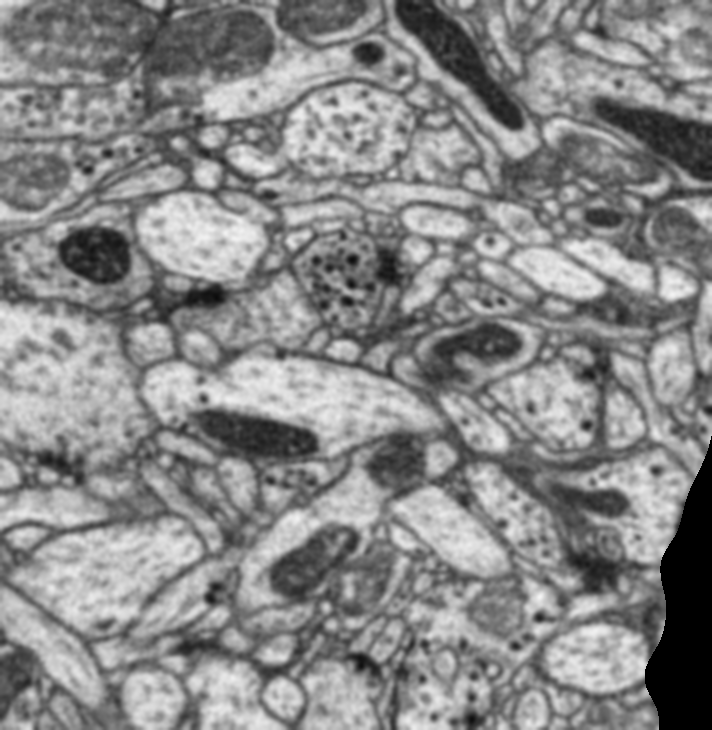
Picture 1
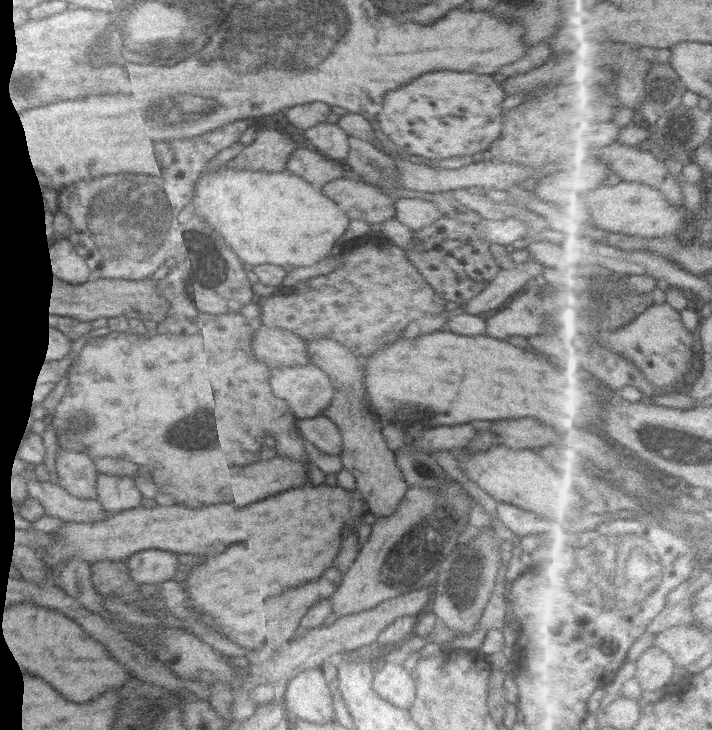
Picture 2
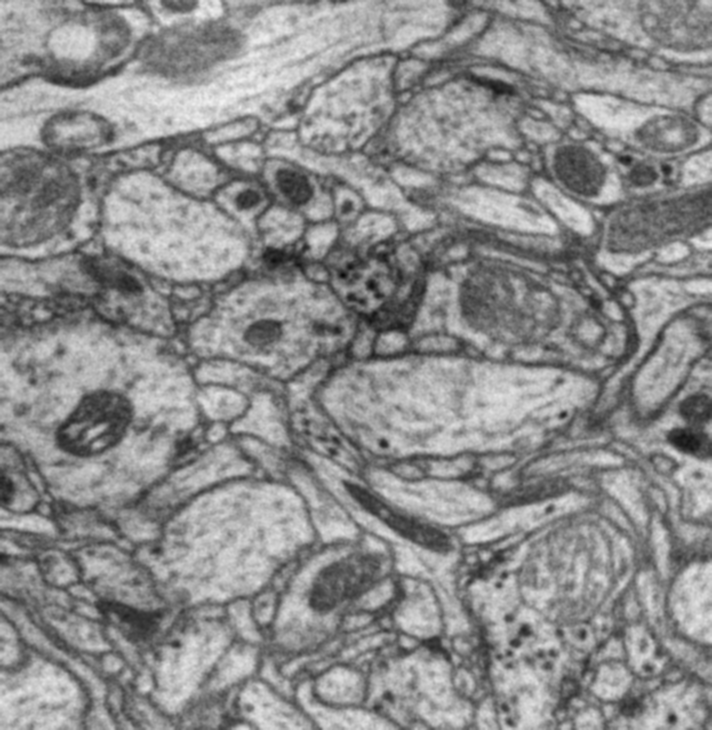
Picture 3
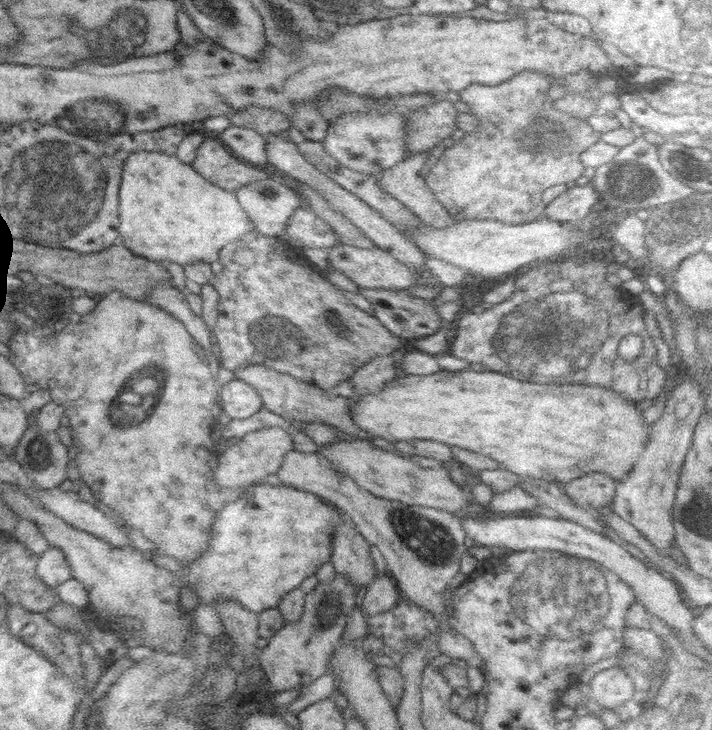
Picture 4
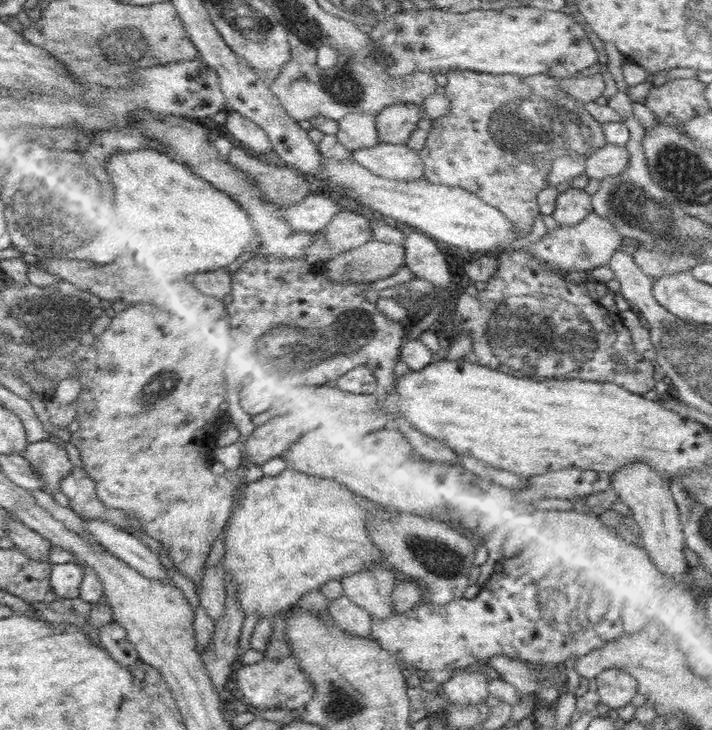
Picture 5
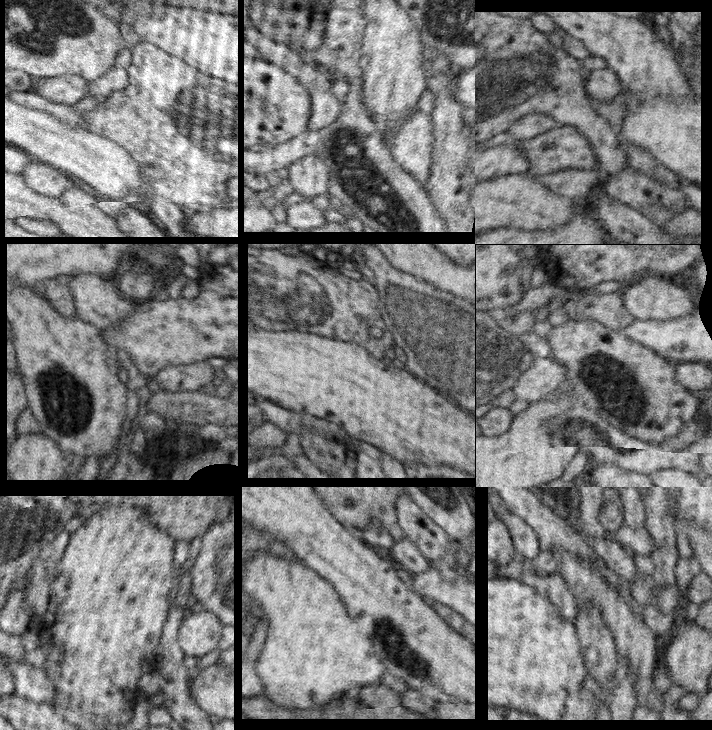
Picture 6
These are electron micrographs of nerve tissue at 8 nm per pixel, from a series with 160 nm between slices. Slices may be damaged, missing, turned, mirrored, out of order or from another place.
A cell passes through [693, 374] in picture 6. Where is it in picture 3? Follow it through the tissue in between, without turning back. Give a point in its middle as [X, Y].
[702, 167]

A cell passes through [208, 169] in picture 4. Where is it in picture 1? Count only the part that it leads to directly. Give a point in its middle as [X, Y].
[166, 177]

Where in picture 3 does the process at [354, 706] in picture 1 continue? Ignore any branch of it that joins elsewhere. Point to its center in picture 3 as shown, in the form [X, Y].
[422, 685]

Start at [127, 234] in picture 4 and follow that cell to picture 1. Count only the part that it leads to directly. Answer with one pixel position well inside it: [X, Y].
[185, 228]

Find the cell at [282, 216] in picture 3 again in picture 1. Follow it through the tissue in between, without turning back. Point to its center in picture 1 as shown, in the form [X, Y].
[242, 202]

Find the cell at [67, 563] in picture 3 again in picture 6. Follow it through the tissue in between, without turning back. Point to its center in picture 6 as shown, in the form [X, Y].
[495, 543]

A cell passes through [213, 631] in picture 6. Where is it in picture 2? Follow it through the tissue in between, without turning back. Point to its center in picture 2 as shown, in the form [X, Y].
[308, 392]

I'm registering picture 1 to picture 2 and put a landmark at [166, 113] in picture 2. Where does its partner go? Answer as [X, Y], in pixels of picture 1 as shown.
[99, 126]

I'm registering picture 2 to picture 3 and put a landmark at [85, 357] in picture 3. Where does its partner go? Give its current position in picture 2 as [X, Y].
[189, 366]

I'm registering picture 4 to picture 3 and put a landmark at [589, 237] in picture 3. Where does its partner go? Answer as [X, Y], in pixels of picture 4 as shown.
[633, 236]

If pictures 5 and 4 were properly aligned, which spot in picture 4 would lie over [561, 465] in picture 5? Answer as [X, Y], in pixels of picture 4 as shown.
[573, 478]

